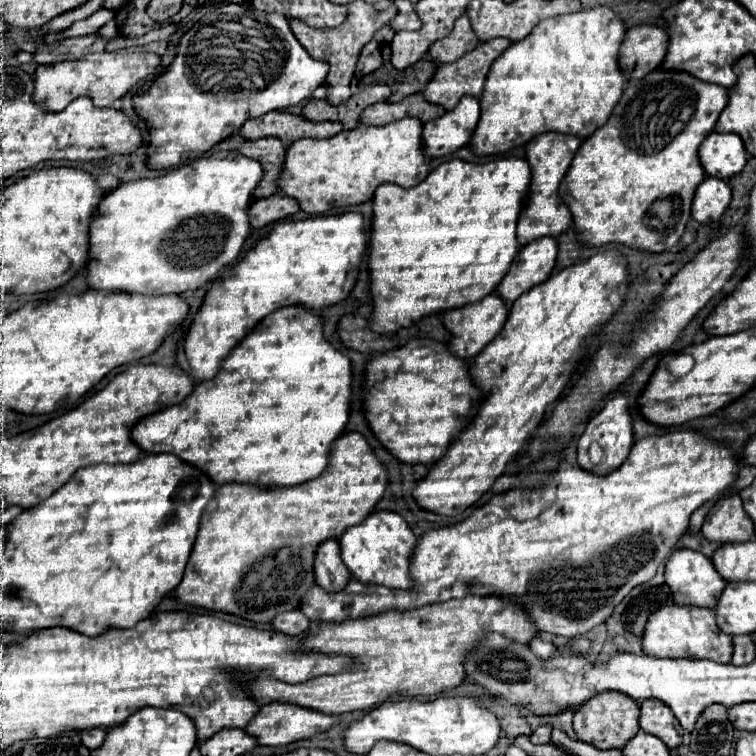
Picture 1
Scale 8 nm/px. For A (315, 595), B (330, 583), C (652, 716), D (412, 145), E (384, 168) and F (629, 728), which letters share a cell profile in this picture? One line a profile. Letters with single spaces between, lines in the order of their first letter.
A
B
C
D E
F

